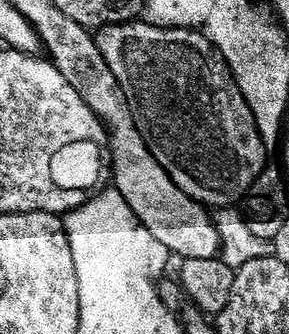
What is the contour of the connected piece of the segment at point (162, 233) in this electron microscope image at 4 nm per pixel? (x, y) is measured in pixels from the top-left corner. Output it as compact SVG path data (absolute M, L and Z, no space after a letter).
M124 115L124 127L116 131L116 160L110 163L111 181L137 215L138 221L166 245L181 260L190 258L214 259L221 254L220 237L213 218L201 204L196 203L178 185L174 185L166 169L150 150L150 144L137 130L134 115Z

